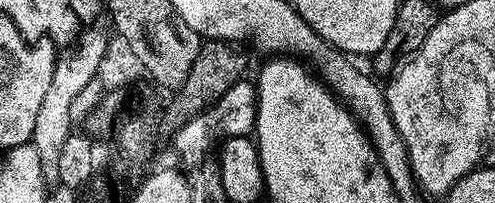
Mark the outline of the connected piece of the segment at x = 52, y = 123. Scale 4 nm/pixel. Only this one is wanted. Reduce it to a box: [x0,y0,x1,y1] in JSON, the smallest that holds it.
[30,26,108,182]

